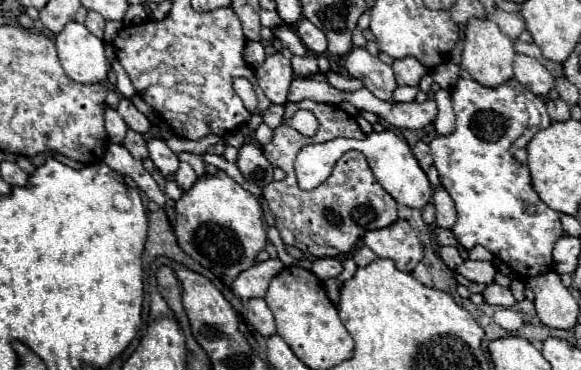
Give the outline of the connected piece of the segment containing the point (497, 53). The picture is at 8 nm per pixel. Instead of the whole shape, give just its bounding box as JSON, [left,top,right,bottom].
[461,19,513,87]

